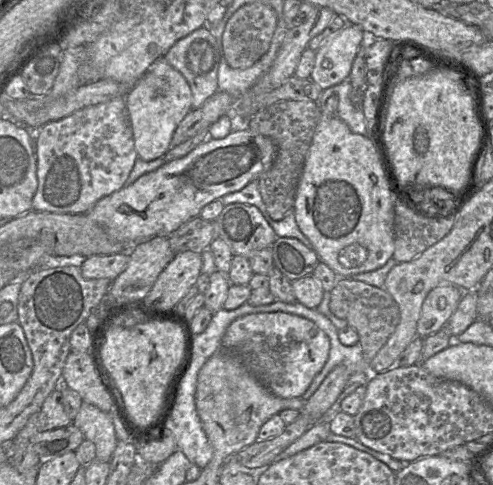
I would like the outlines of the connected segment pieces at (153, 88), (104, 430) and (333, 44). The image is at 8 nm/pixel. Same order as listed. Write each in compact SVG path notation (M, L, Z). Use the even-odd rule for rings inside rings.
M164 55L158 57L128 91L125 96L132 125L135 149L138 158L146 161L165 156L171 147L171 141L175 130L189 111L193 109L192 93L185 77L175 68L170 66Z
M83 401L72 423L82 431L86 440L95 444L95 459L110 462L118 441L110 414Z
M358 25L333 32L315 52L310 79L322 90L348 79L358 49L368 42L367 35Z

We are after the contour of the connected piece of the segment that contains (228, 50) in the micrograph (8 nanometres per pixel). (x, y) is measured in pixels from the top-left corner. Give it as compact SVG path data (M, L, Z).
M260 2L241 6L228 20L222 36L224 58L234 69L247 69L254 65L269 49L278 16L273 8Z

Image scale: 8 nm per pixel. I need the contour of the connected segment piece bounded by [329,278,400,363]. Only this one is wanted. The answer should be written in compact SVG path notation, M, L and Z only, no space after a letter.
M338 278L330 293L330 311L356 330L364 359L370 363L399 324L400 311L397 303L385 289L351 278Z

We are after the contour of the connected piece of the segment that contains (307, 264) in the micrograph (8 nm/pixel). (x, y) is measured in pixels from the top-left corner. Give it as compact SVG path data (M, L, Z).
M277 238L272 245L273 265L291 282L312 275L317 264L320 262L313 248L308 248L296 238Z

